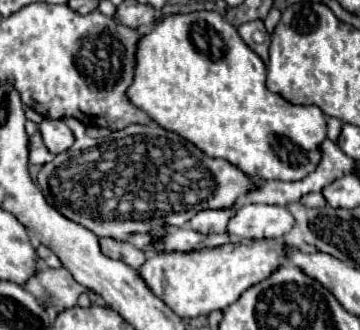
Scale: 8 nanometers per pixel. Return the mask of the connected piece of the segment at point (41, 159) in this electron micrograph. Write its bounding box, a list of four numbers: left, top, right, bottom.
[30,132,54,166]

